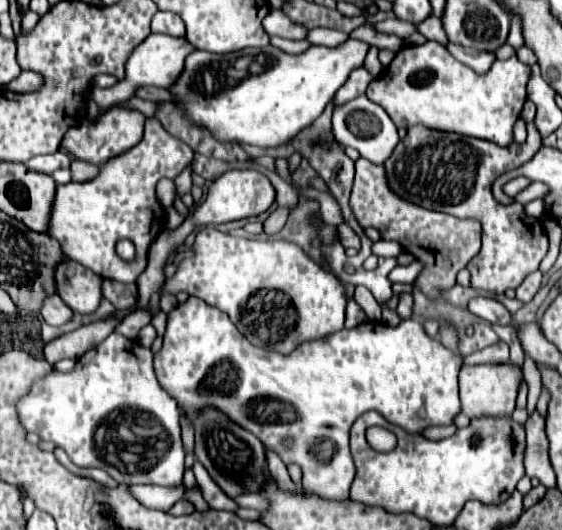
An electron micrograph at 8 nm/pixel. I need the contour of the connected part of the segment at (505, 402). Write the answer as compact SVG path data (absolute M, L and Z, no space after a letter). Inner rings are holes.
M465 364L459 374L459 388L461 388L461 408L463 414L469 418L479 416L509 416L515 408L515 400L519 394L519 384L523 380L523 366L521 364Z

